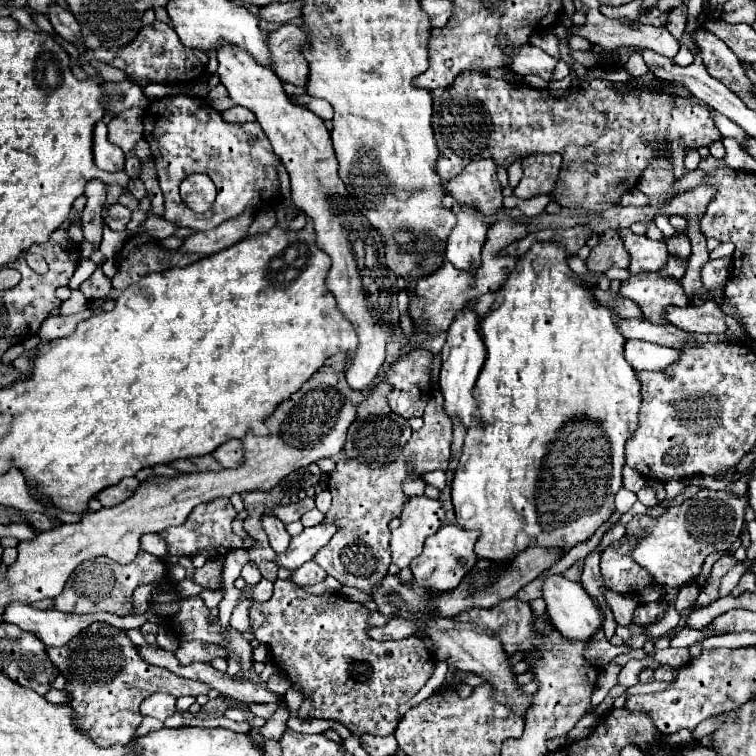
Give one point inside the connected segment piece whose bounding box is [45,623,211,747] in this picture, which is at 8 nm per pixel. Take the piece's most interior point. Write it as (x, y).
(107, 679)

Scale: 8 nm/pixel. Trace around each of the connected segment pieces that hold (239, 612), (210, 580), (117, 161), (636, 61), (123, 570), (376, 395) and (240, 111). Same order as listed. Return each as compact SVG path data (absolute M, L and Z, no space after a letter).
M245 599L245 601L237 603L235 609L233 609L233 615L231 615L231 625L233 625L237 631L245 633L249 641L253 639L253 633L249 631L249 627L251 627L251 623L249 623L249 609L251 609L253 603L255 603L255 599Z
M209 559L201 569L195 571L195 581L203 587L217 587L221 583L223 563L219 559Z
M99 121L95 125L93 131L93 157L95 157L95 165L103 171L115 173L115 171L123 171L125 167L125 153L121 151L121 147L113 145L107 139L107 125L103 121Z
M633 47L631 55L629 55L629 61L625 63L625 69L627 69L633 77L639 77L639 75L643 75L643 73L649 71L649 67L647 67L645 61L643 61L643 55L639 53L639 47Z
M139 551L135 561L129 565L117 565L115 561L111 561L107 557L95 557L95 559L85 561L83 565L79 565L69 575L63 593L53 599L53 603L55 603L53 607L57 611L65 611L65 613L107 611L107 613L115 613L115 615L125 617L131 611L131 595L139 585L151 583L155 579L159 579L161 583L167 583L167 579L169 579L167 569L165 569L165 561L161 561L159 557L155 557L147 551Z
M379 383L371 393L369 397L357 407L357 421L363 421L371 415L385 415L389 409L387 405L387 393L389 393L389 385L383 385Z
M237 105L231 107L231 109L221 111L221 117L223 117L223 121L229 121L229 123L245 123L245 121L253 121L255 119L249 109L237 107Z

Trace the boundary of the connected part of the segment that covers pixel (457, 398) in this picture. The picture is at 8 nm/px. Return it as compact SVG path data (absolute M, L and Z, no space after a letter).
M471 305L461 309L447 331L447 341L441 351L443 363L441 363L439 387L443 393L443 409L451 421L457 419L465 429L471 429L473 421L475 421L477 401L473 397L473 387L475 387L475 381L477 381L479 371L485 361L485 345L483 345L481 337L477 337L477 321L479 321L479 317L471 311Z

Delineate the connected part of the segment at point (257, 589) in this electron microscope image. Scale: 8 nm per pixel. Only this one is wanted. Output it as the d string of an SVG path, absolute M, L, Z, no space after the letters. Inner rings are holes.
M261 579L261 583L255 585L253 591L251 591L251 595L253 595L257 601L267 601L267 599L271 597L271 593L273 593L273 583L267 581L267 579Z

